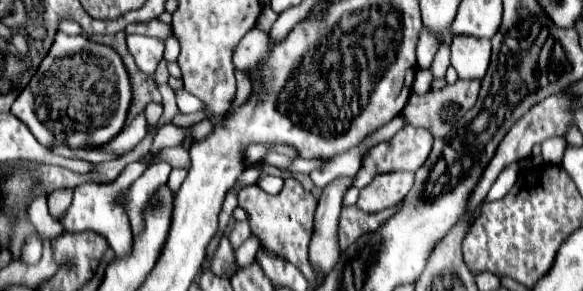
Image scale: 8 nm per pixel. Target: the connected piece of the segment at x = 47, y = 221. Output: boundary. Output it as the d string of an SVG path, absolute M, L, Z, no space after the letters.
M40 195L40 197L34 199L34 203L28 209L28 219L34 223L34 227L40 227L42 233L46 233L50 229L50 225L56 225L50 217L48 197L46 195Z

